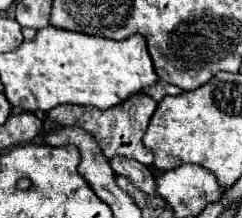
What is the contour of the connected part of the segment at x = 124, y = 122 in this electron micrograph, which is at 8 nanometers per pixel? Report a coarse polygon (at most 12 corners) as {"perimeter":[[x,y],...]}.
{"perimeter":[[132,96],[118,108],[48,112],[56,126],[90,132],[108,160],[134,158],[150,166],[142,144],[156,102]]}

